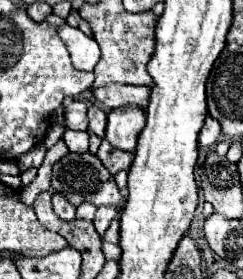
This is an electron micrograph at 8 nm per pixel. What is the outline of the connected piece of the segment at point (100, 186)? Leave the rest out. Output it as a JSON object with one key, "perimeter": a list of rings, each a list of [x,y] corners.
{"perimeter":[[[69,152],[65,154],[59,162],[53,164],[53,180],[51,180],[51,190],[63,194],[73,206],[79,206],[83,202],[89,202],[93,206],[113,206],[117,210],[123,208],[125,200],[123,194],[119,190],[119,186],[115,184],[115,178],[107,172],[107,168],[101,164],[101,160],[89,152],[85,154],[75,154]]]}

